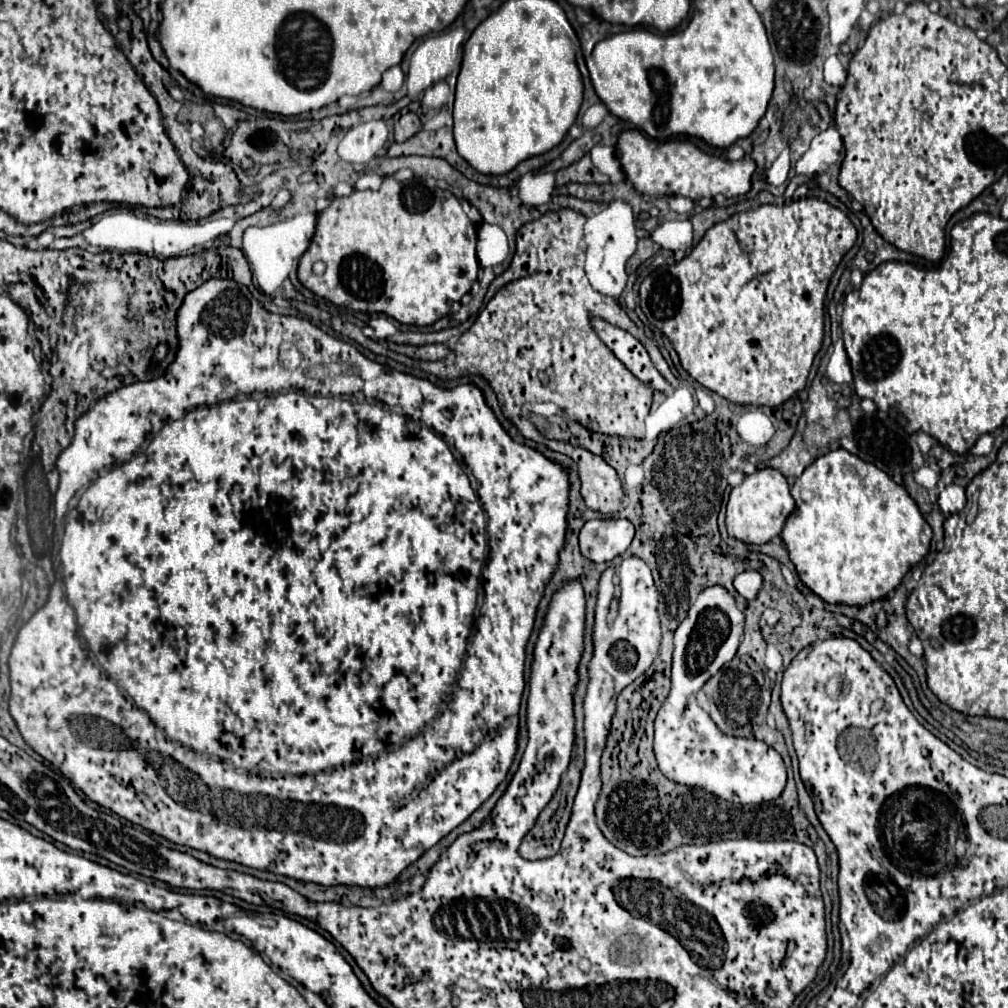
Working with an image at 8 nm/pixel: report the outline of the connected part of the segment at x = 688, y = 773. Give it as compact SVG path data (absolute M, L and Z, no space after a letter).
M720 585L704 589L674 633L672 687L654 721L654 753L660 771L674 783L702 787L730 803L766 803L780 797L786 785L782 757L764 741L724 735L698 707L696 693L728 663L740 645L744 613Z

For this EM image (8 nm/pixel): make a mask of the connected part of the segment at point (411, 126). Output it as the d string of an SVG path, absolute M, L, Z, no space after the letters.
M408 111L406 115L402 115L398 119L398 123L394 125L394 139L396 143L402 143L406 139L410 139L414 133L418 133L422 129L422 123L420 123L420 117L412 111Z

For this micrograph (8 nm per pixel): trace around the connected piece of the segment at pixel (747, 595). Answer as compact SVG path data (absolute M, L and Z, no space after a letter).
M744 571L734 579L734 587L744 599L752 601L752 599L756 599L756 595L762 587L762 575L756 571Z

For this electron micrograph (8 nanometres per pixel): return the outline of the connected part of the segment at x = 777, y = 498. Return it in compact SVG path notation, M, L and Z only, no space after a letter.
M758 469L754 475L746 477L742 485L730 491L728 509L726 509L726 527L728 535L744 543L764 545L780 535L788 515L794 511L794 499L790 495L790 485L778 469Z

